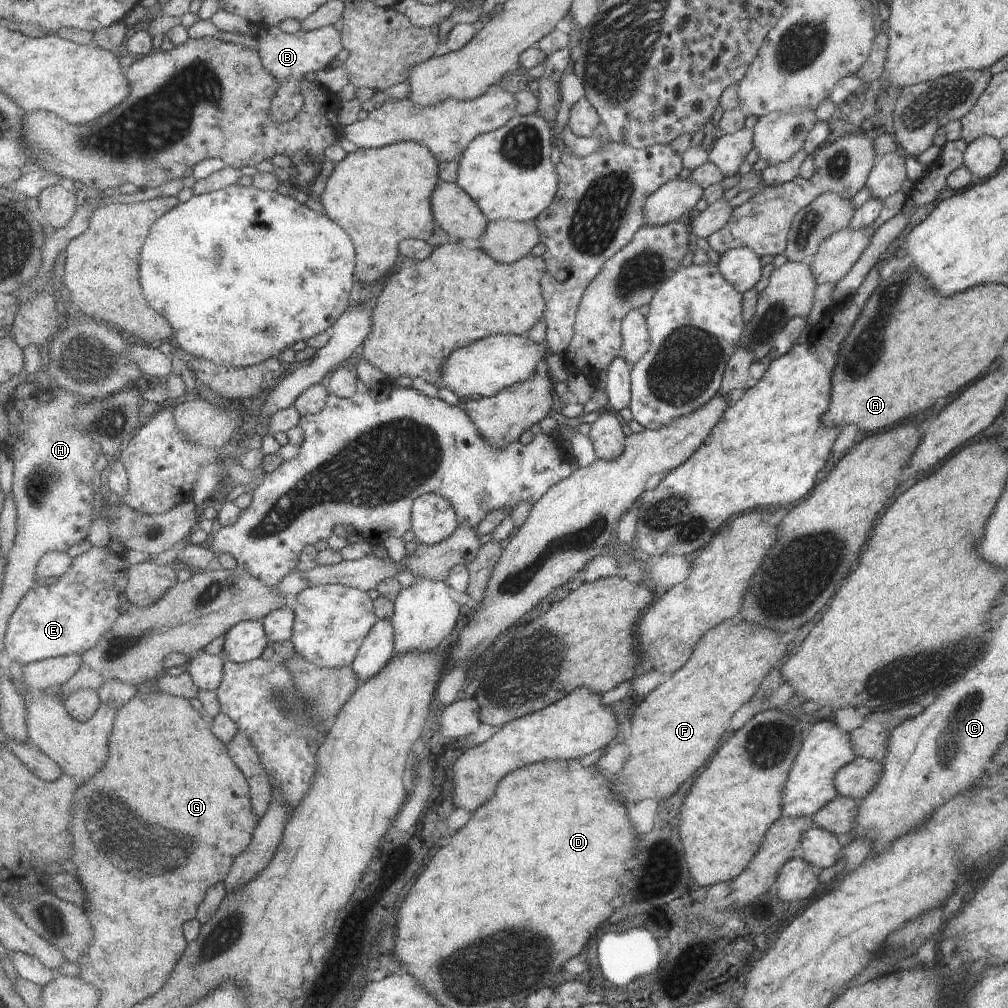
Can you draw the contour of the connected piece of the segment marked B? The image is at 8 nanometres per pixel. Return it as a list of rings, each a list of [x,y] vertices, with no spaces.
[[[265,26],[260,28],[257,42],[257,50],[265,63],[265,68],[279,80],[279,90],[272,102],[272,114],[280,122],[293,120],[305,106],[306,99],[302,90],[305,74],[317,74],[319,71],[328,70],[333,58],[344,48],[342,34],[333,26],[297,33],[283,32],[278,26]]]

